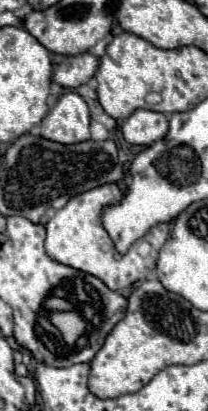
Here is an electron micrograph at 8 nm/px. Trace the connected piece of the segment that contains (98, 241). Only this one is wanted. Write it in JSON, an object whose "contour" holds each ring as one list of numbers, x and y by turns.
{"contour":[[115,183,99,185,95,189,89,189,81,195,71,197,69,203,63,209,59,209,55,213,55,217,45,225,45,229,47,229,45,251,53,261,67,265,67,267,73,267,73,269,79,269,79,271,85,271,89,275,95,275,113,291,129,289,137,281,145,279,147,271,155,269,157,253,169,237,169,225,167,223,155,225,143,239,133,243,129,253,117,255,107,231,101,225,101,209,103,209,103,205,117,203,119,199,121,199,121,189]]}

